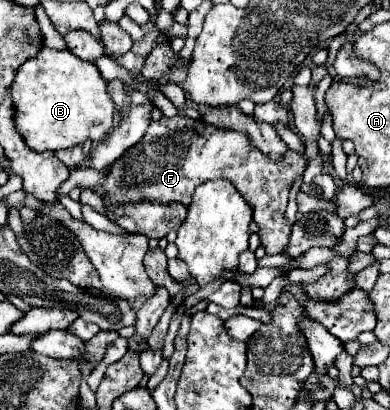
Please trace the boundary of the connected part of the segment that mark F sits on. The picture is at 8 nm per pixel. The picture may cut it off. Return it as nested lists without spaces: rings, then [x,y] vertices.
[[[183,114],[173,118],[163,116],[161,120],[151,122],[141,142],[131,146],[121,160],[115,160],[113,166],[107,168],[101,196],[109,208],[113,208],[113,204],[191,200],[193,190],[201,182],[229,178],[253,206],[253,220],[261,226],[261,246],[267,254],[283,254],[289,246],[289,232],[293,228],[293,224],[285,220],[287,194],[293,182],[305,172],[305,166],[303,154],[295,152],[287,152],[281,162],[271,162],[267,156],[261,156],[241,132],[221,130]]]

